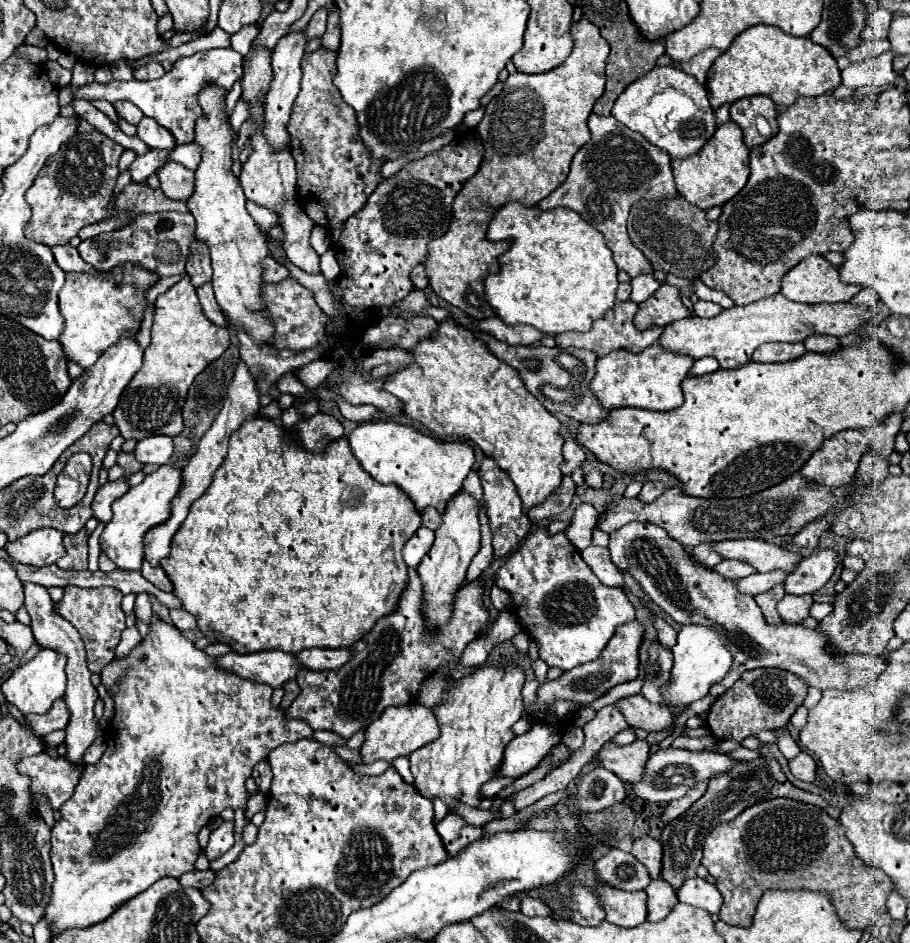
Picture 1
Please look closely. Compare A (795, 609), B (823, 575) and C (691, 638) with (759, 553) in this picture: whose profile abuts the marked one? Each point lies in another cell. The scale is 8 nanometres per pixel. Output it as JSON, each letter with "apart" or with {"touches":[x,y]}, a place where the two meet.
{"A":"apart","B":{"touches":[796,566]},"C":"apart"}

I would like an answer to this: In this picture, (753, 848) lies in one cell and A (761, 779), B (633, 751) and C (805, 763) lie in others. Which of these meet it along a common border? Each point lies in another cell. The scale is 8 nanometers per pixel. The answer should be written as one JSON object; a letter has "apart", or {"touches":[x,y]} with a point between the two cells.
{"A":{"touches":[756,804]},"B":"apart","C":"apart"}

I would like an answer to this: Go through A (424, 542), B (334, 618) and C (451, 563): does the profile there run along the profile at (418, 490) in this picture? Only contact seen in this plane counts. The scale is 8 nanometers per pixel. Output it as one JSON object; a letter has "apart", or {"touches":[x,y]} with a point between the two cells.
{"A":"apart","B":{"touches":[379,481]},"C":{"touches":[449,500]}}

